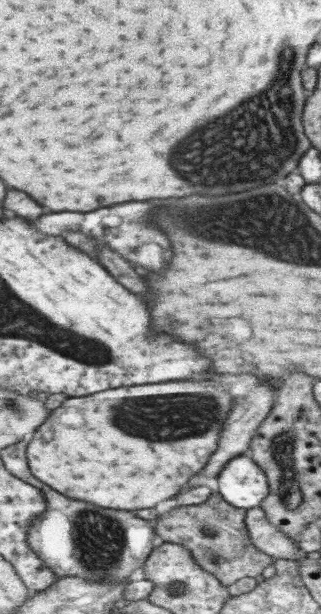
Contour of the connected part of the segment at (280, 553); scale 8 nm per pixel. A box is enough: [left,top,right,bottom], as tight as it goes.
[244,507,305,561]

